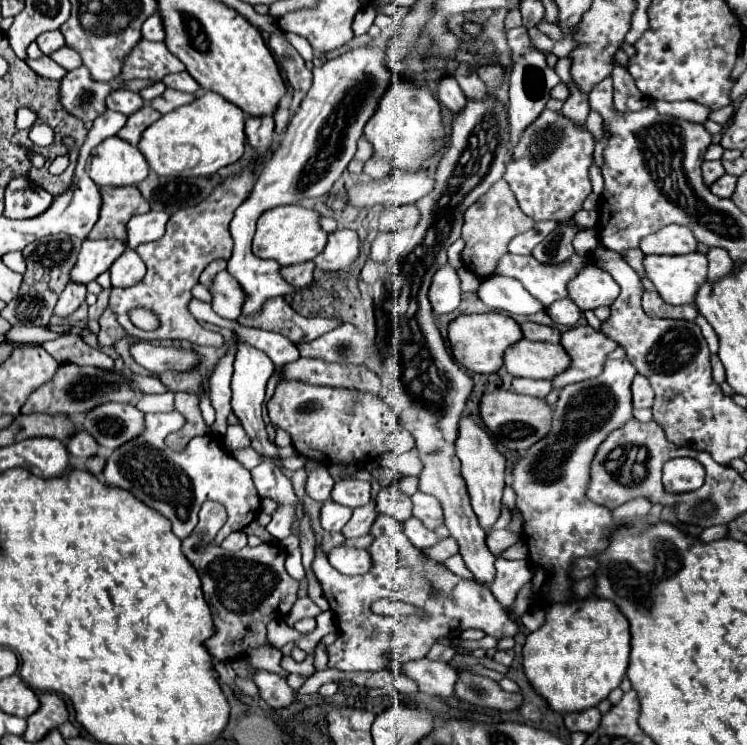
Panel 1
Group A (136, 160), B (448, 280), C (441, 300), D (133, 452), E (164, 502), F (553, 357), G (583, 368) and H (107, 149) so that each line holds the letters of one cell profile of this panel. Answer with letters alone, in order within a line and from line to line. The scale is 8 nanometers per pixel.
A H
B C
D E
F
G

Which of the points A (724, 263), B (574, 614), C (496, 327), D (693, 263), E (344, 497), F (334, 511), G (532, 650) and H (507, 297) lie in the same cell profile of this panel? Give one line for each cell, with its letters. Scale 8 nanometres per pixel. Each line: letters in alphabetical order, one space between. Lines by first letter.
A
B G
C
D
E
F
H

